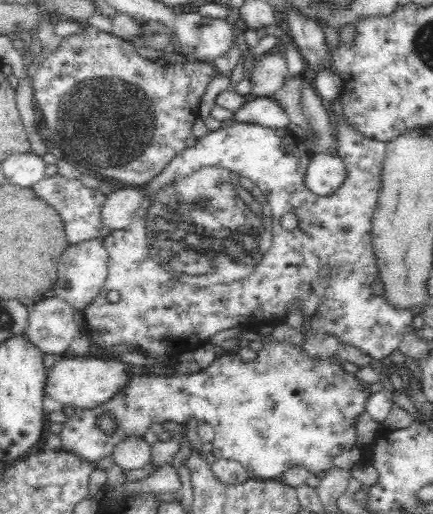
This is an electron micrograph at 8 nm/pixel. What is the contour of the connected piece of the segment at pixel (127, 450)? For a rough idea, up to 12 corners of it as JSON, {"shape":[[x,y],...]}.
{"shape":[[130,437],[111,456],[122,470],[149,466],[146,438]]}

